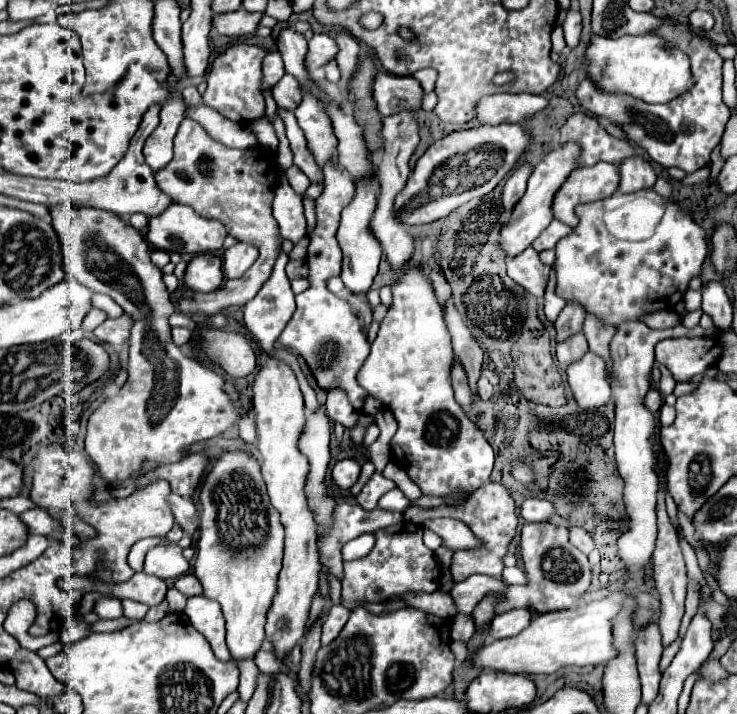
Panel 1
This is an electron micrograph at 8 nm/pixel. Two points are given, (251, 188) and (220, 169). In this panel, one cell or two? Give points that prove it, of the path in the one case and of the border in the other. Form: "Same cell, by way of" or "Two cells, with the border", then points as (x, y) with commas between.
Same cell, by way of (231, 182)

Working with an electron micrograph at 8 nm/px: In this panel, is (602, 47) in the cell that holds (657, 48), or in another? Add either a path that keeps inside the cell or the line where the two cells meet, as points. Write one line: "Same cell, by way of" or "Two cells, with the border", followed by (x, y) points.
Same cell, by way of (644, 59)

